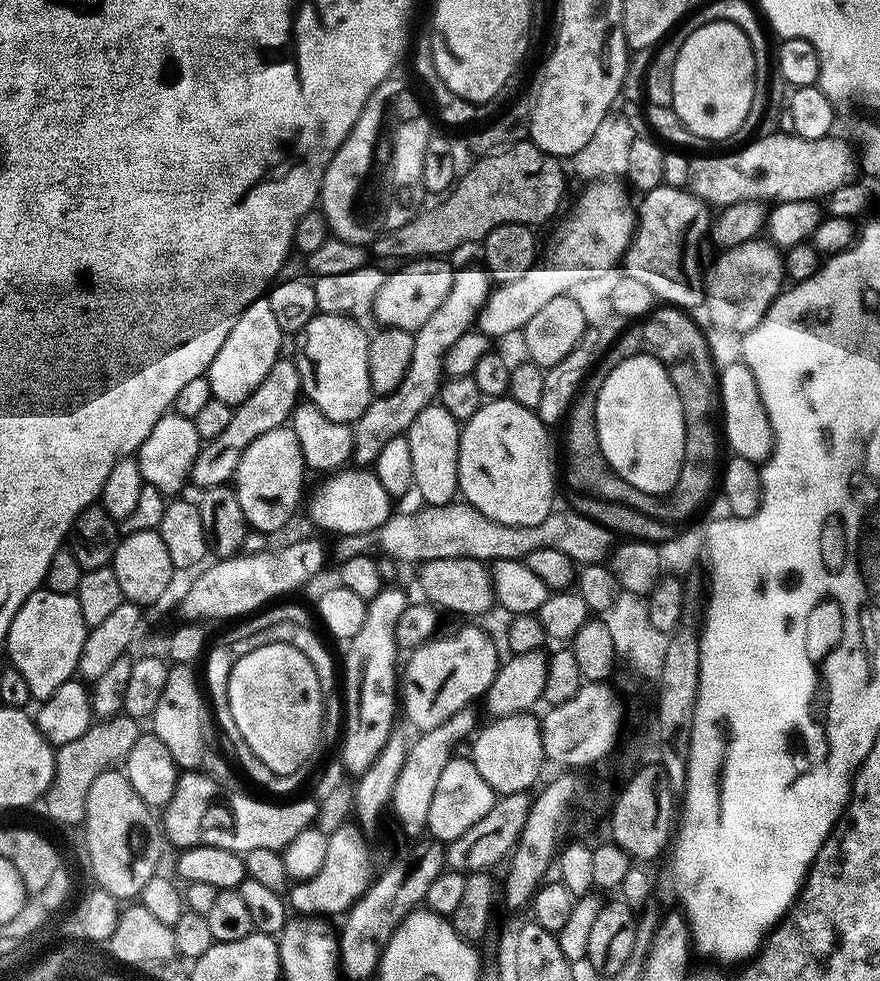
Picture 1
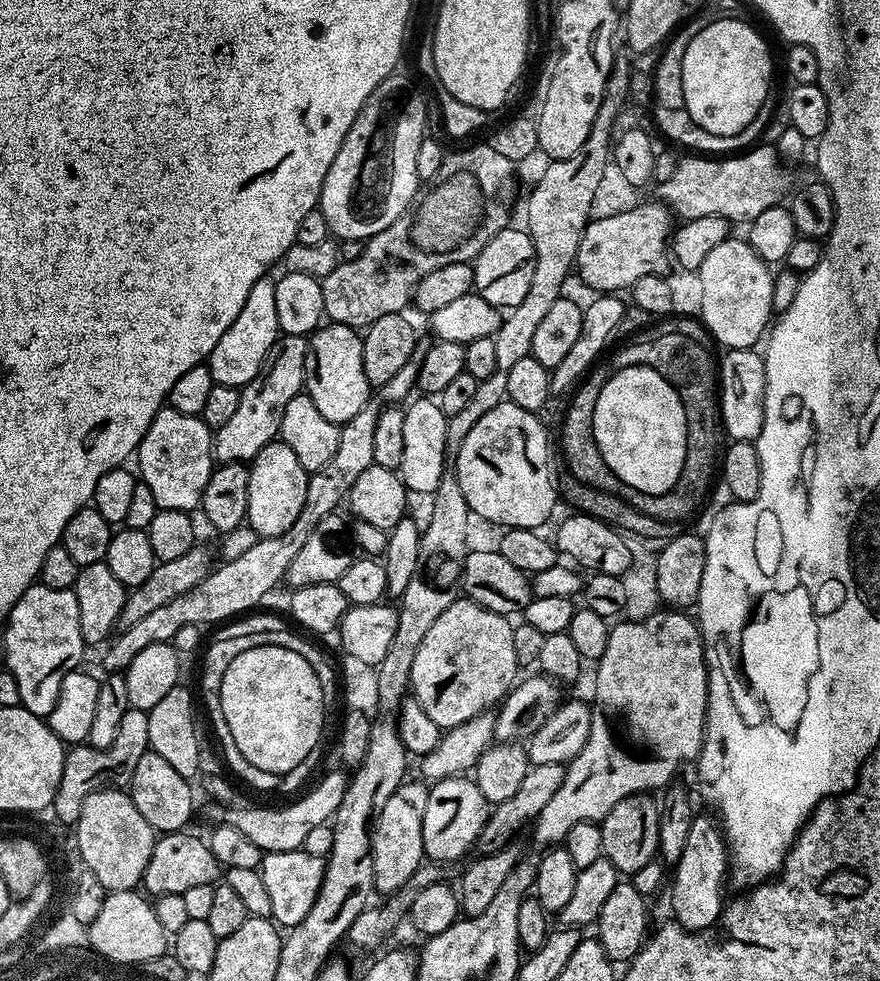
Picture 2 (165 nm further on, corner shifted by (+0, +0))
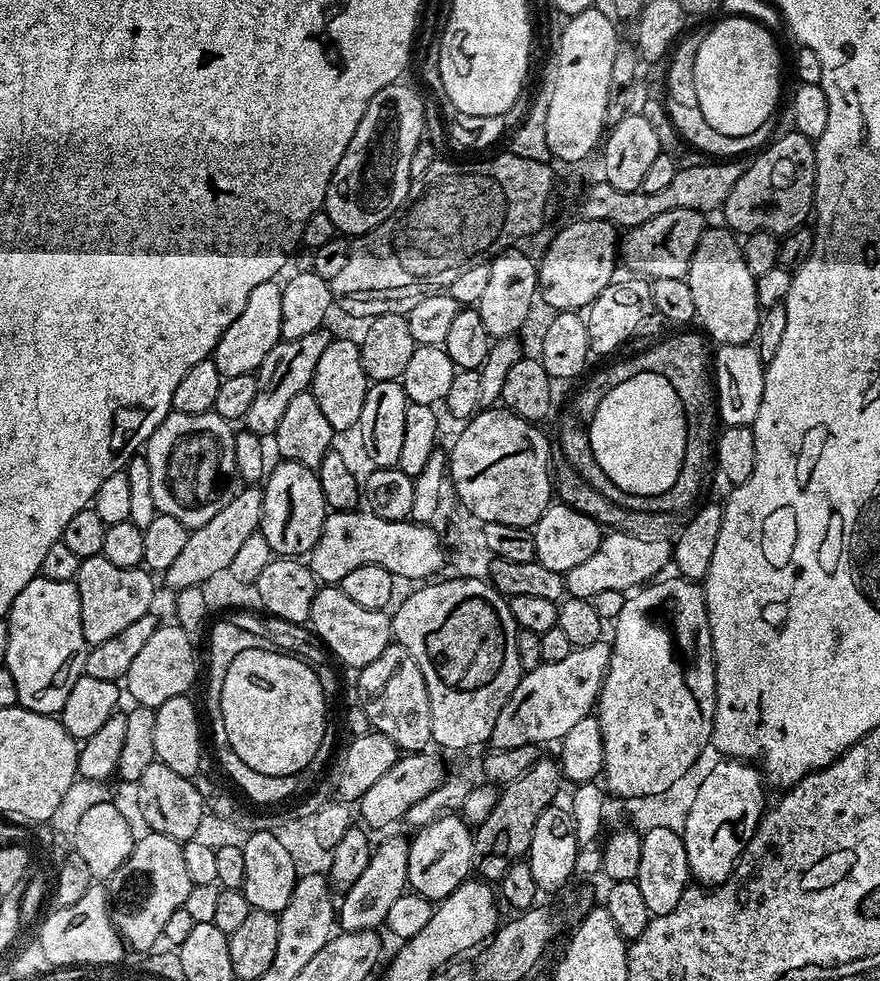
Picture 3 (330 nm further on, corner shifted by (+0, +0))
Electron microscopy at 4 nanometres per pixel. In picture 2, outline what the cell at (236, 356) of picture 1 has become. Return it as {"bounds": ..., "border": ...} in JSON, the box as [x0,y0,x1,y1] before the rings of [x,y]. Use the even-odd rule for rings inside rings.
{"bounds":[206,275,280,389],"border":[[[271,275],[254,282],[254,290],[250,290],[250,298],[246,298],[246,306],[242,306],[238,318],[234,318],[230,330],[226,330],[226,334],[218,338],[218,346],[214,346],[206,361],[215,383],[241,389],[264,367],[268,352],[274,346],[280,332],[278,309],[274,306],[275,289],[276,280]]]}

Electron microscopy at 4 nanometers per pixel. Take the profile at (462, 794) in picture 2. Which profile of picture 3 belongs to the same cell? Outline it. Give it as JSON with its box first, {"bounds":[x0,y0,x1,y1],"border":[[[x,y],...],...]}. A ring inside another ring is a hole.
{"bounds":[408,814,477,902],"border":[[[460,814],[439,816],[419,829],[408,846],[408,888],[433,902],[445,900],[473,875],[472,860],[477,859],[473,839],[473,829]]]}

